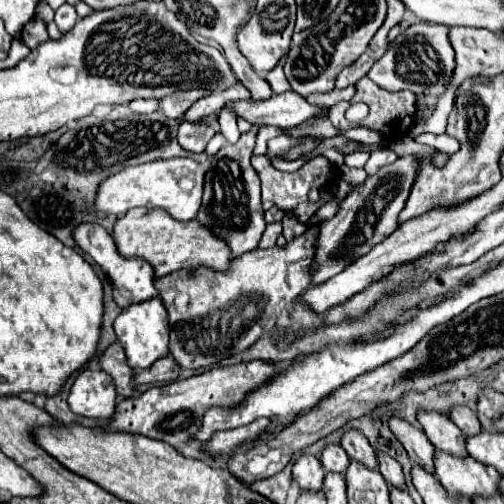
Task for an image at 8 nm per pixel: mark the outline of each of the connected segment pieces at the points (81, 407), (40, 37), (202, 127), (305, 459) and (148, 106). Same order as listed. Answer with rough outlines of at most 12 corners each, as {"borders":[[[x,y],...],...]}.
{"borders":[[[82,369],[70,387],[76,415],[108,419],[116,407],[112,377]],[[34,17],[26,25],[26,45],[30,49],[48,41],[46,23]],[[180,123],[178,143],[202,153],[216,131],[206,123]],[[314,455],[292,465],[302,491],[320,491],[324,469]],[[136,99],[128,107],[134,113],[152,113],[156,99]]]}

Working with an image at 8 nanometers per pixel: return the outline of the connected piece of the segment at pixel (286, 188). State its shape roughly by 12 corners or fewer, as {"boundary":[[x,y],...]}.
{"boundary":[[266,155],[252,167],[262,181],[262,201],[294,211],[308,191],[332,185],[336,165],[324,155],[294,173],[280,173]]}

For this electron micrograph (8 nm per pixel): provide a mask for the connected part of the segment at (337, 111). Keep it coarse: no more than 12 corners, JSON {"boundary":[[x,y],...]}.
{"boundary":[[338,103],[330,109],[330,121],[340,133],[350,129],[344,121],[344,105]]}

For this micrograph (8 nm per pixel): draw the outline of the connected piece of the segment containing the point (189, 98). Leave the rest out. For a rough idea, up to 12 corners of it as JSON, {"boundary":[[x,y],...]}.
{"boundary":[[182,91],[160,101],[166,117],[180,119],[210,91]]}

